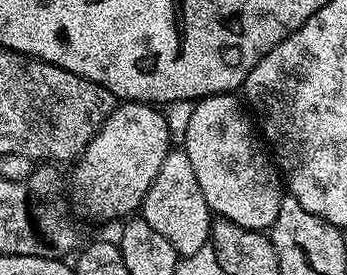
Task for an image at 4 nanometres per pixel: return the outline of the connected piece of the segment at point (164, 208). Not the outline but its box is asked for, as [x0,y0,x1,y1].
[141,148,213,258]

